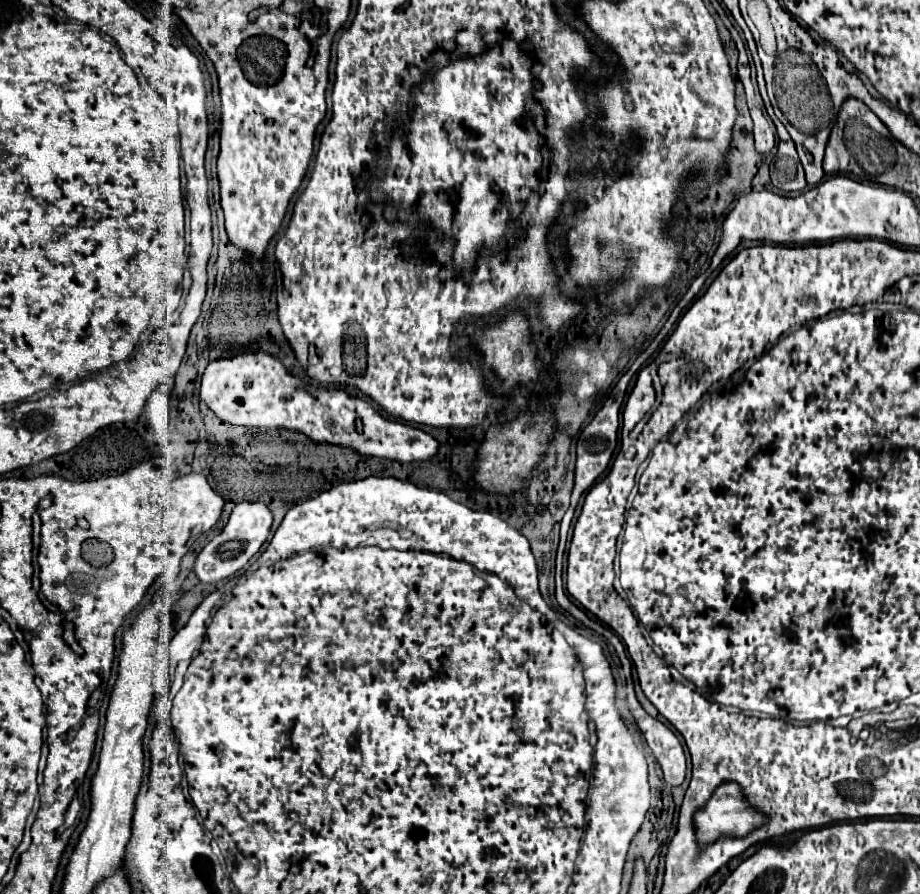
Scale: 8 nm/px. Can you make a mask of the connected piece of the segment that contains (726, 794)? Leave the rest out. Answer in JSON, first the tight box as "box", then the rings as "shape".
{"box":[695,782,761,844],"shape":[[[733,782],[721,784],[705,808],[695,814],[699,844],[711,844],[719,834],[745,836],[757,828],[759,822],[761,816],[747,806],[741,788]]]}

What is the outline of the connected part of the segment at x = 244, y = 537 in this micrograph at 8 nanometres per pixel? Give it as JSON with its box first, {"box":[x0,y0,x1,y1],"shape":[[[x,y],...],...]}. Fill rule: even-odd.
{"box":[195,502,273,584],"shape":[[[239,502],[235,504],[229,522],[225,524],[225,528],[221,530],[221,534],[217,534],[199,554],[195,560],[195,574],[199,578],[199,582],[203,584],[217,584],[223,578],[229,578],[231,574],[235,574],[237,570],[241,570],[253,554],[259,552],[261,544],[267,540],[269,530],[271,530],[271,522],[273,516],[269,512],[269,508],[261,502]]]}

